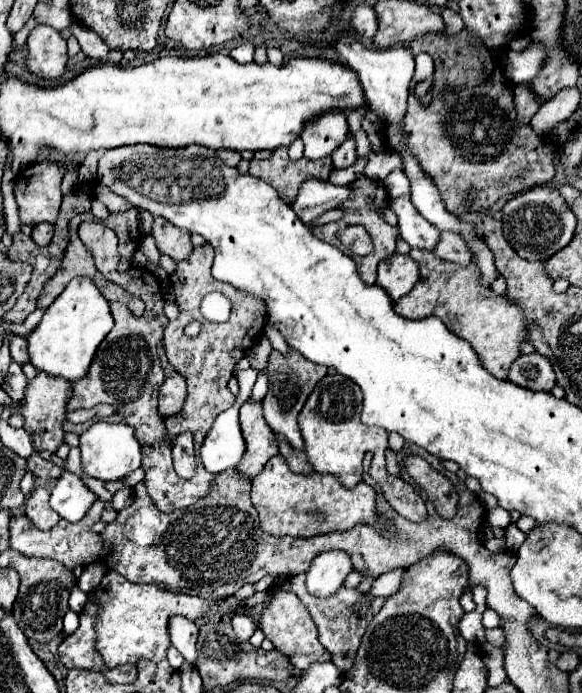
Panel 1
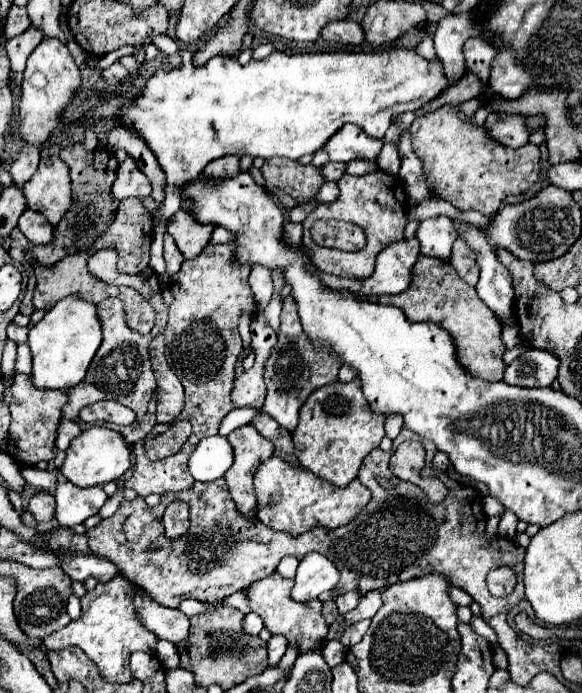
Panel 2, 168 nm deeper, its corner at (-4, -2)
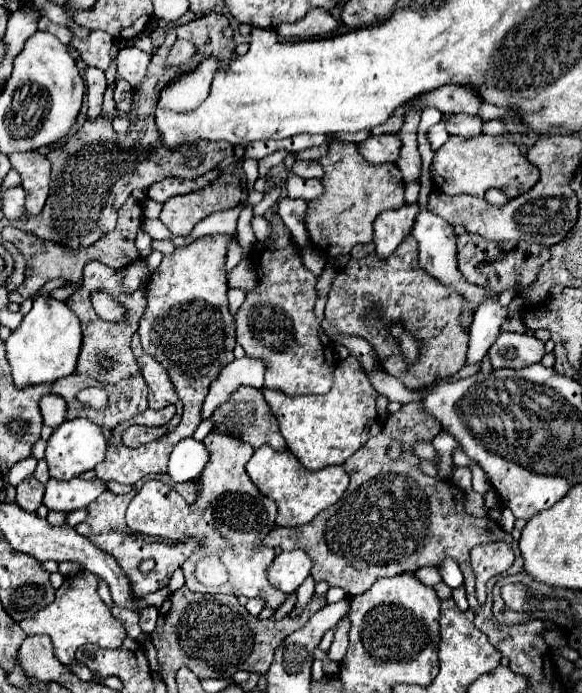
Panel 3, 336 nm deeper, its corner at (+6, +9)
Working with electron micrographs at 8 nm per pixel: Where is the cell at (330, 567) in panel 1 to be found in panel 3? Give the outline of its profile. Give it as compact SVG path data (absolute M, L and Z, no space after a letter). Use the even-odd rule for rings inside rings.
M303 549L281 551L267 569L269 583L283 593L293 593L311 573L311 565L313 563Z

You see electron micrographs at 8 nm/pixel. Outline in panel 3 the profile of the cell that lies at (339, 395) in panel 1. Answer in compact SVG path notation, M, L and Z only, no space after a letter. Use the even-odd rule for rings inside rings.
M353 355L337 363L333 371L333 387L327 395L289 397L279 389L263 389L263 395L271 405L273 415L277 417L287 449L305 469L311 471L323 469L327 465L343 465L347 457L351 457L367 443L369 425L377 419L377 391L371 387L369 379L359 367L359 361Z

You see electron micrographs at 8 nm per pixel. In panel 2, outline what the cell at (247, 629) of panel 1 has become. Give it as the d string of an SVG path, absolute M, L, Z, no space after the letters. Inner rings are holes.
M249 612L245 618L243 618L243 630L249 634L249 636L257 636L261 630L263 630L263 620L259 614L255 612Z

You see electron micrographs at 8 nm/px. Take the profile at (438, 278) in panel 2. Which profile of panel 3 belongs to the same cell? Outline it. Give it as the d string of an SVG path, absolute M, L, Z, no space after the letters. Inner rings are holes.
M409 235L387 259L379 259L375 253L363 259L349 259L333 279L325 317L339 333L369 341L377 353L379 367L397 377L407 389L417 391L435 379L455 375L465 365L469 335L459 327L461 307L461 297L451 287L437 283L419 267L417 241ZM353 323L361 323L363 327L353 327ZM393 323L401 323L417 341L419 359L413 365L405 363L405 357L401 357L397 339L389 337L389 325Z

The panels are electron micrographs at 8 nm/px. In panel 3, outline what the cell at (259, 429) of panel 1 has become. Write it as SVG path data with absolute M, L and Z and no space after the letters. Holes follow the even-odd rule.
M209 433L205 439L205 447L209 449L209 461L199 477L197 501L188 505L172 488L158 480L150 480L141 487L141 491L131 499L125 515L125 523L133 533L165 537L173 541L195 539L201 549L197 549L191 557L187 557L185 565L195 571L195 563L199 557L209 553L217 553L223 565L227 567L229 581L223 587L217 587L217 593L245 595L245 597L265 597L267 607L277 609L287 599L285 593L273 589L267 581L267 567L271 565L275 551L273 547L263 545L263 537L275 527L277 505L273 499L265 497L249 479L245 471L245 463L253 455L253 447L245 445L237 437L227 437L221 433ZM213 537L221 537L219 547L205 549L205 541L211 543Z

